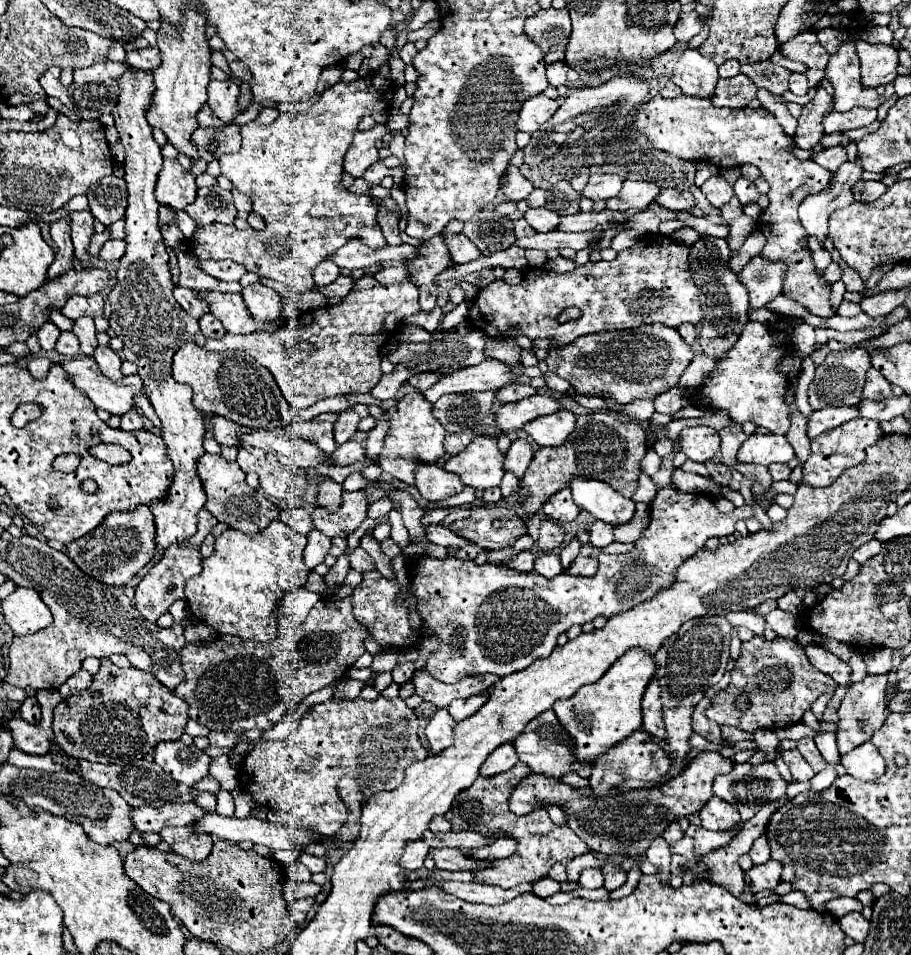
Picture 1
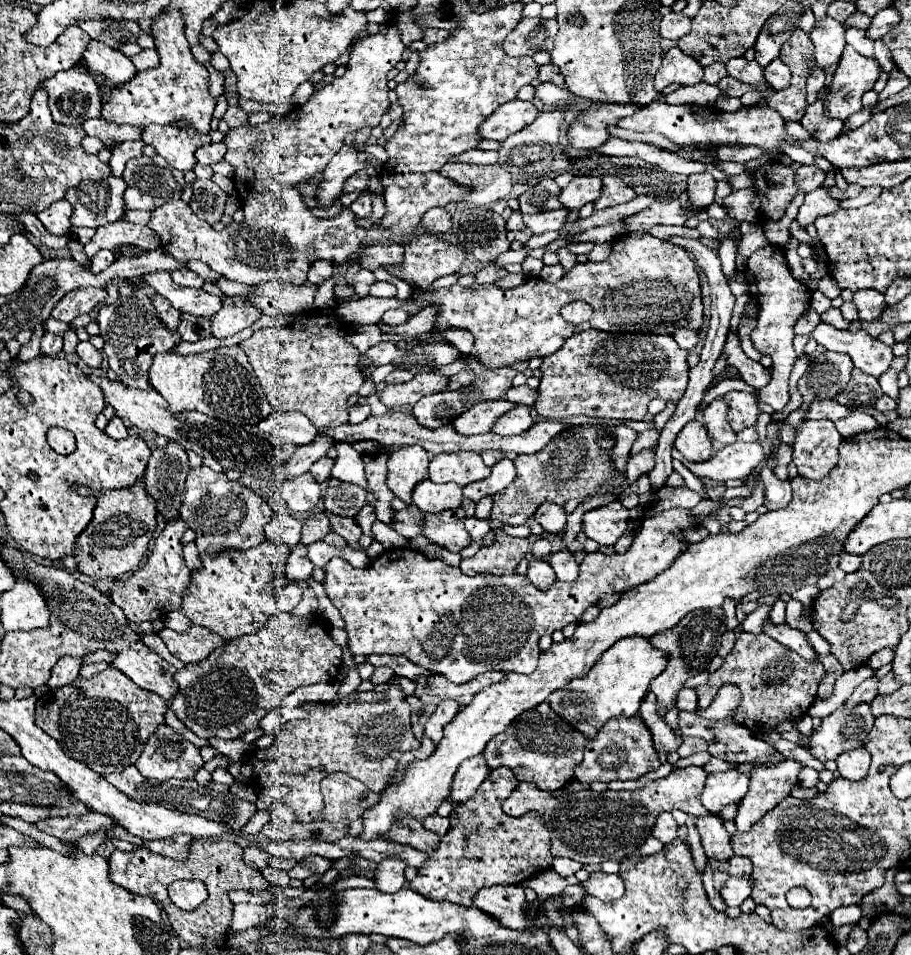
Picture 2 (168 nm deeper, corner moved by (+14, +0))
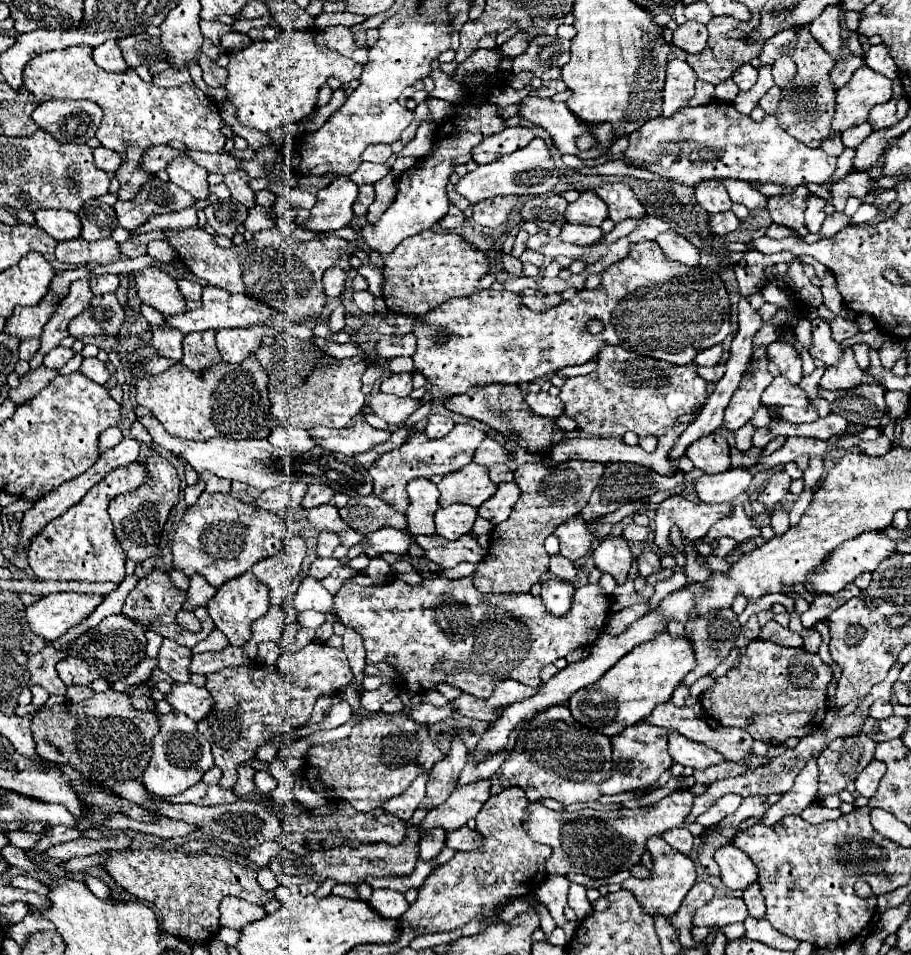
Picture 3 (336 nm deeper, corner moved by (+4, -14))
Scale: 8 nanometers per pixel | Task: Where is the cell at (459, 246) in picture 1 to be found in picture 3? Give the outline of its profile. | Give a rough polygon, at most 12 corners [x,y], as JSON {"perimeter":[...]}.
{"perimeter":[[454,204],[440,220],[446,230],[456,230],[464,224],[466,214]]}

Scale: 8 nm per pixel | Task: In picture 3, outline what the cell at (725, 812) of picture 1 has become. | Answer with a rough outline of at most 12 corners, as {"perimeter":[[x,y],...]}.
{"perimeter":[[732,844],[714,854],[724,886],[758,884],[756,864]]}

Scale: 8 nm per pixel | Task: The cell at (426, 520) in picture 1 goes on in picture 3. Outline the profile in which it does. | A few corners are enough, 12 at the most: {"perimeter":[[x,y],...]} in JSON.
{"perimeter":[[498,484],[498,492],[478,508],[496,526],[510,516],[520,488]]}

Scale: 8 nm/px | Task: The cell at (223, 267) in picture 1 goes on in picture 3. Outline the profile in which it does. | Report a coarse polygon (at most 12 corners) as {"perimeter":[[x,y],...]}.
{"perimeter":[[52,294],[36,306],[16,306],[4,332],[40,336],[56,312]]}

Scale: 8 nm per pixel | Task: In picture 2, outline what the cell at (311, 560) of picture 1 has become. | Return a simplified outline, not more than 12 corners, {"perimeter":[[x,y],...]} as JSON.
{"perimeter":[[302,542],[292,546],[286,578],[300,582],[312,576],[314,564]]}

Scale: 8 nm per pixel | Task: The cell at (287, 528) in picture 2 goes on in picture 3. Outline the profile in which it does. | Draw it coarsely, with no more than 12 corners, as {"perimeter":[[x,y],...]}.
{"perimeter":[[288,536],[280,554],[260,560],[250,572],[268,586],[280,606],[286,586],[300,574],[306,540]]}

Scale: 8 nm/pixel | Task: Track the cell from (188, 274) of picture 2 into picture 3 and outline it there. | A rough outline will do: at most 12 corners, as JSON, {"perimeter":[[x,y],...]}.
{"perimeter":[[190,278],[178,280],[186,300],[200,300],[202,286]]}

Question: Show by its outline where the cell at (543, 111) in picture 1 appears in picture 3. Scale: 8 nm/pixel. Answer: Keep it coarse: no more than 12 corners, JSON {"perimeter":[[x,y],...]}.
{"perimeter":[[506,128],[472,148],[476,164],[496,162],[524,148],[532,128]]}

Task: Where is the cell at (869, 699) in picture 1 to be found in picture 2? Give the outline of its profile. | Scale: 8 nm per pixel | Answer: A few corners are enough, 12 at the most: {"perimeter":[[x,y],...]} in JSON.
{"perimeter":[[866,702],[842,704],[812,732],[822,762],[860,748],[874,716]]}

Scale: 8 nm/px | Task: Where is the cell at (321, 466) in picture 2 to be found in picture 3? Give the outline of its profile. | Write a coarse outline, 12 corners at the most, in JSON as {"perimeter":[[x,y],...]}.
{"perimeter":[[324,484],[308,486],[302,508],[310,510],[332,500],[334,492]]}

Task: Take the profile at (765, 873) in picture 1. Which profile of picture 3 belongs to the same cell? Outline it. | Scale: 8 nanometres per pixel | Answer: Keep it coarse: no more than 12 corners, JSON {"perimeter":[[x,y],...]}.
{"perimeter":[[712,898],[694,926],[726,926],[748,916],[742,898]]}

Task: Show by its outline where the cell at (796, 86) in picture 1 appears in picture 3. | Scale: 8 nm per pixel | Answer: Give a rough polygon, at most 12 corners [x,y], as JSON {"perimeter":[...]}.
{"perimeter":[[786,54],[772,64],[780,88],[792,80],[796,64]]}

